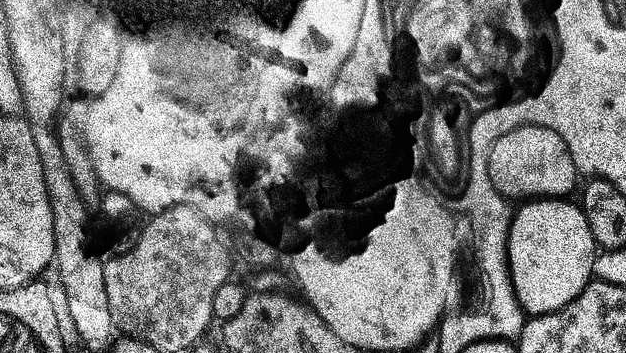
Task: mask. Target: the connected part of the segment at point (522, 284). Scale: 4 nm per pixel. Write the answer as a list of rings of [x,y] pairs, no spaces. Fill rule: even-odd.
[[[531,199],[516,211],[507,235],[507,263],[524,313],[545,317],[568,309],[592,284],[597,246],[590,219],[571,199]]]

